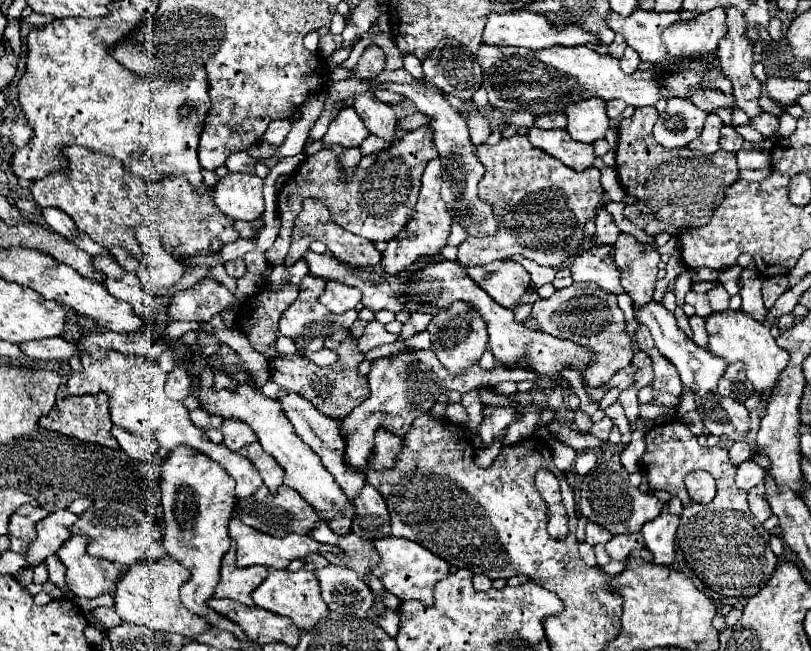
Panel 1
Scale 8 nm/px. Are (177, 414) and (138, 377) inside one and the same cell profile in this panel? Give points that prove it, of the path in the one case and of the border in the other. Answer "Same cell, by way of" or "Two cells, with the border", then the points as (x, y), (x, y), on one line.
Same cell, by way of (155, 397)

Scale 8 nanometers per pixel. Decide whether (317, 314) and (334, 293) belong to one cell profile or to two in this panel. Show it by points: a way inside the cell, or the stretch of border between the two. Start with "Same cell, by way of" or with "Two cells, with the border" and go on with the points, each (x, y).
Two cells, with the border (326, 281), (325, 291), (319, 297), (319, 303), (322, 303), (329, 311), (336, 314), (343, 314), (355, 309)

